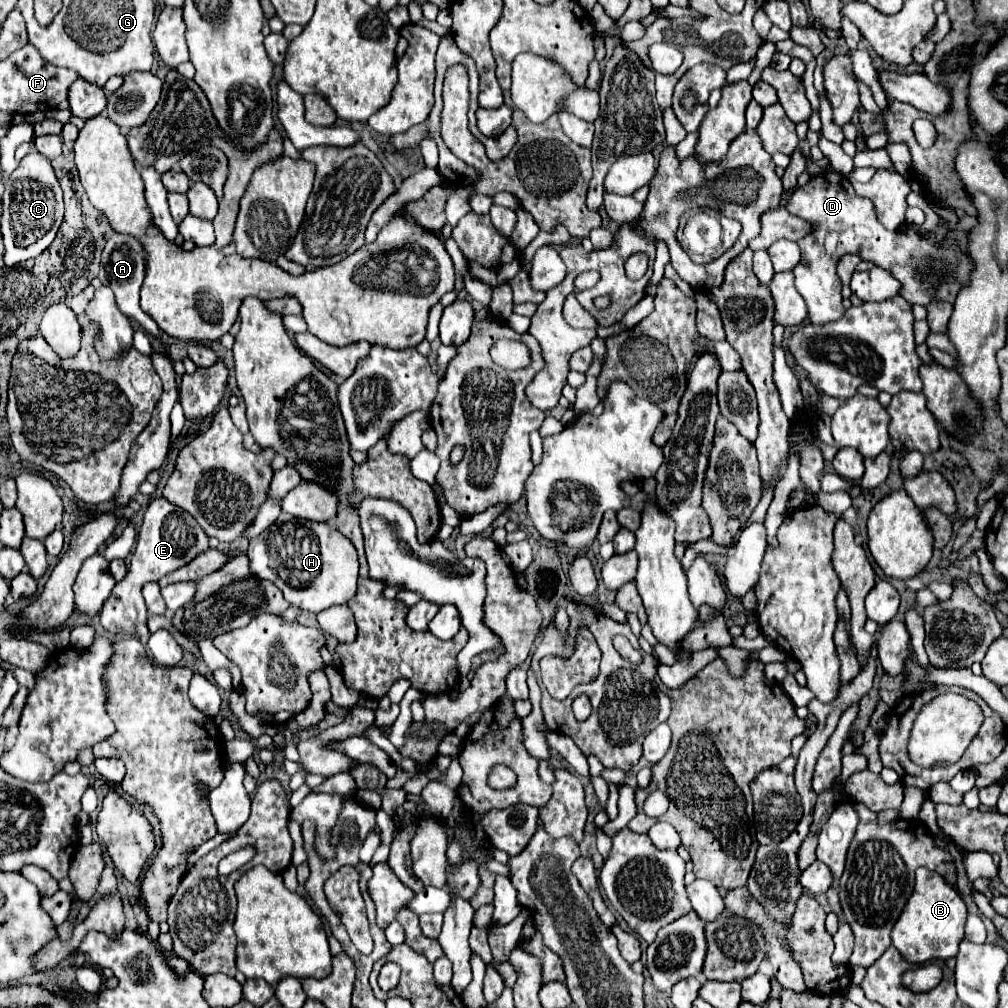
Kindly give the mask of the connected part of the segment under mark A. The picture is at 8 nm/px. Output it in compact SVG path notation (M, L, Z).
M113 234L105 248L103 248L103 258L101 258L101 270L99 270L99 280L103 286L109 286L115 292L115 300L117 300L117 308L127 316L133 318L141 324L141 328L151 334L161 342L161 330L157 328L157 324L151 320L151 316L147 316L141 306L139 306L139 288L143 282L143 270L145 270L145 252L143 246L131 238L131 236L121 236L121 234Z

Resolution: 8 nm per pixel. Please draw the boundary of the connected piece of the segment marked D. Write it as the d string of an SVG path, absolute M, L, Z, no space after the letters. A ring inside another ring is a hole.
M823 172L813 176L803 188L797 188L787 198L785 208L815 226L813 234L799 240L801 264L793 270L797 292L803 296L813 324L835 322L845 314L836 266L837 260L849 252L889 270L901 282L899 294L909 304L927 306L931 300L947 300L955 304L957 292L969 282L973 262L963 248L943 248L935 242L933 232L919 232L915 224L901 224L895 232L883 228L877 220L873 202L857 196L843 174Z

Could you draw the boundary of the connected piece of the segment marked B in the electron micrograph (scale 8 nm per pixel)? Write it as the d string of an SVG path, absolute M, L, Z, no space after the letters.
M919 868L915 890L893 926L891 942L911 964L923 964L935 958L947 960L957 954L959 938L963 938L965 918L967 906L959 898L959 894L945 882L945 878L937 872L929 872L927 868Z

